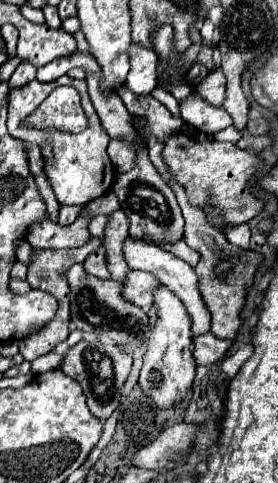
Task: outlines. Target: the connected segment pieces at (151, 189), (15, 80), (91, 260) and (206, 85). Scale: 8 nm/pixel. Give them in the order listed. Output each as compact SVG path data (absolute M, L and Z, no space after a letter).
M138 145L138 157L134 159L134 169L122 173L114 183L114 193L122 201L122 209L130 221L130 235L136 239L156 239L156 241L180 241L184 235L184 219L178 207L174 191L160 177L148 159L146 149Z
M22 61L18 65L18 69L14 71L14 75L10 77L10 89L18 89L22 85L28 85L30 81L34 81L34 77L36 77L36 67L28 61Z
M98 249L98 251L90 253L88 259L84 261L84 269L86 269L88 275L94 275L94 277L98 277L98 279L108 279L110 273L108 273L108 269L106 269L106 265L104 265L104 253L102 253L102 251L104 251L104 249Z
M221 70L210 71L196 86L196 92L206 102L219 107L226 97L226 78Z

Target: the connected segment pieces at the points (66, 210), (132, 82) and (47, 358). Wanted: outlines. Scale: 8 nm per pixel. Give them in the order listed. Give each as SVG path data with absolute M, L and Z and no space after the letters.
M74 205L74 207L60 207L60 215L58 215L58 223L60 225L72 225L74 219L78 219L78 213L82 213L86 205Z
M136 43L130 47L130 73L126 77L126 87L134 95L148 95L150 89L158 85L156 81L156 53L144 49Z
M46 353L42 357L38 357L34 363L32 363L32 373L46 373L50 369L58 369L62 363L62 355L58 353Z

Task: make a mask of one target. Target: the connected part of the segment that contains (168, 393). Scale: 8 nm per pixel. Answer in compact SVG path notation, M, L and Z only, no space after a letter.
M156 287L154 291L154 309L158 315L156 327L148 339L148 347L144 353L144 365L140 371L140 387L142 391L152 397L152 401L162 407L168 409L174 403L180 403L186 395L186 391L192 387L192 379L194 379L194 357L192 357L192 321L190 315L186 311L186 307L182 305L182 301L166 287Z

